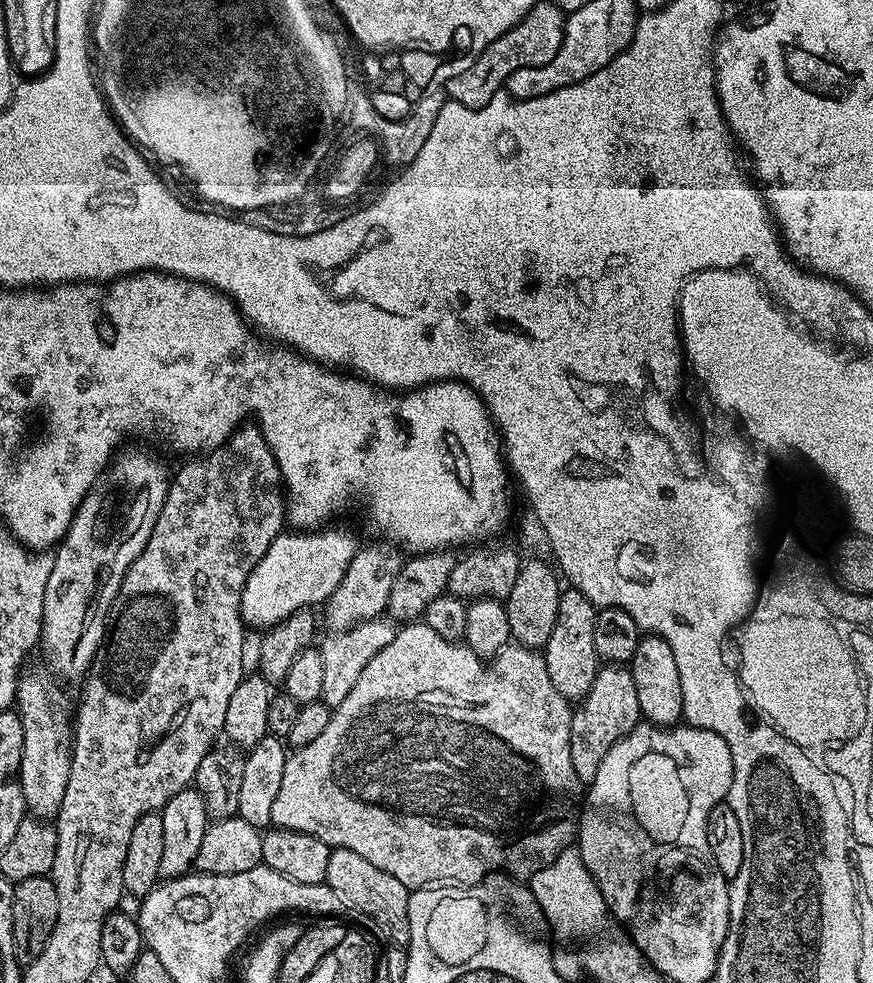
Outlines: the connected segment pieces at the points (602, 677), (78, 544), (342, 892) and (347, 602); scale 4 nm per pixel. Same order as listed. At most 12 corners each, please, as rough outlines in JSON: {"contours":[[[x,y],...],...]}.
{"contours":[[[597,667],[575,705],[570,759],[591,784],[641,720],[631,667]],[[109,463],[55,549],[39,647],[80,682],[170,472]],[[333,848],[326,883],[345,909],[407,949],[410,890]],[[361,547],[323,605],[333,633],[387,609],[405,557]]]}

